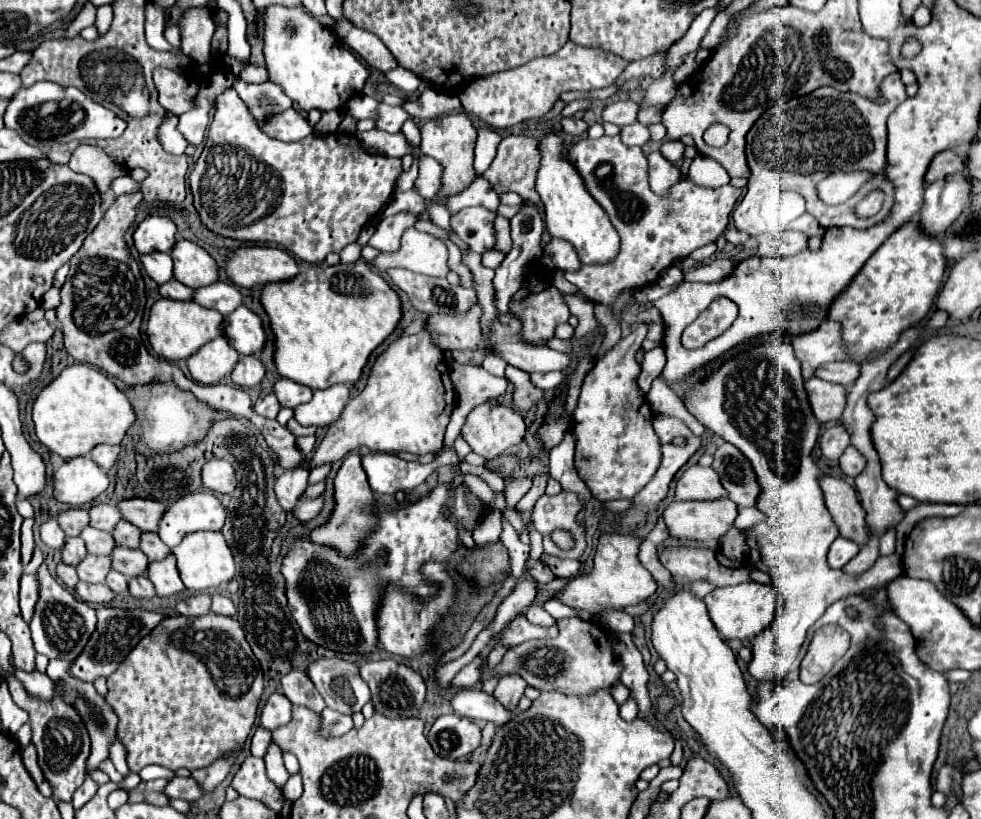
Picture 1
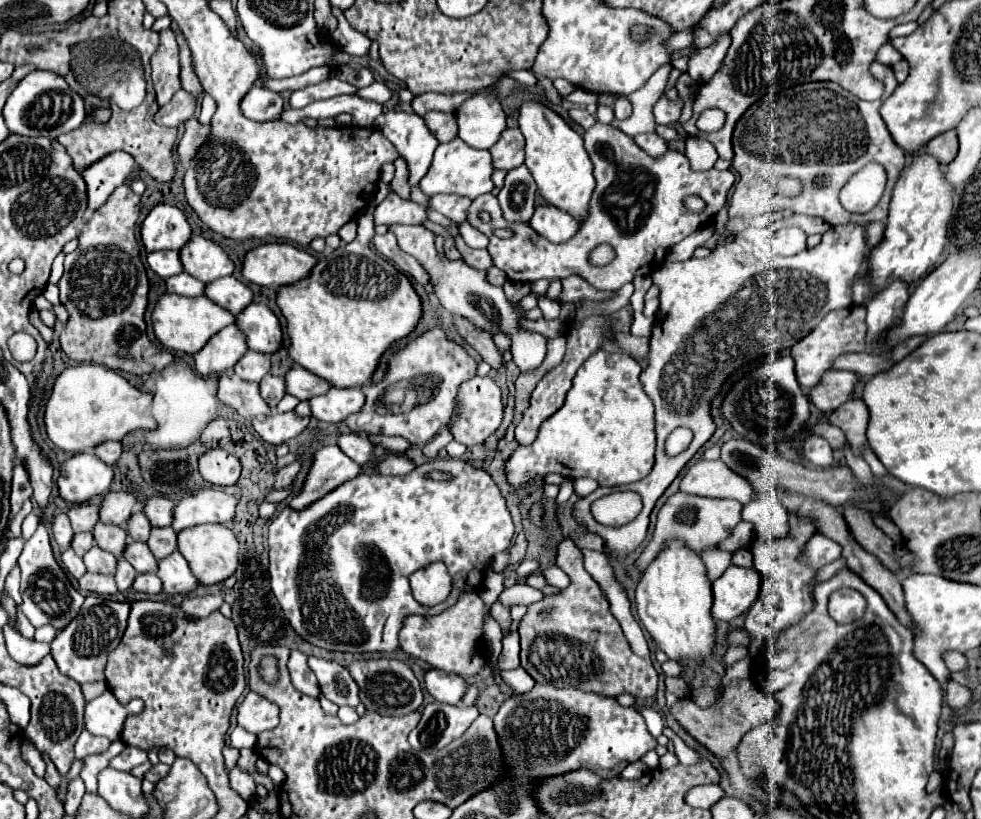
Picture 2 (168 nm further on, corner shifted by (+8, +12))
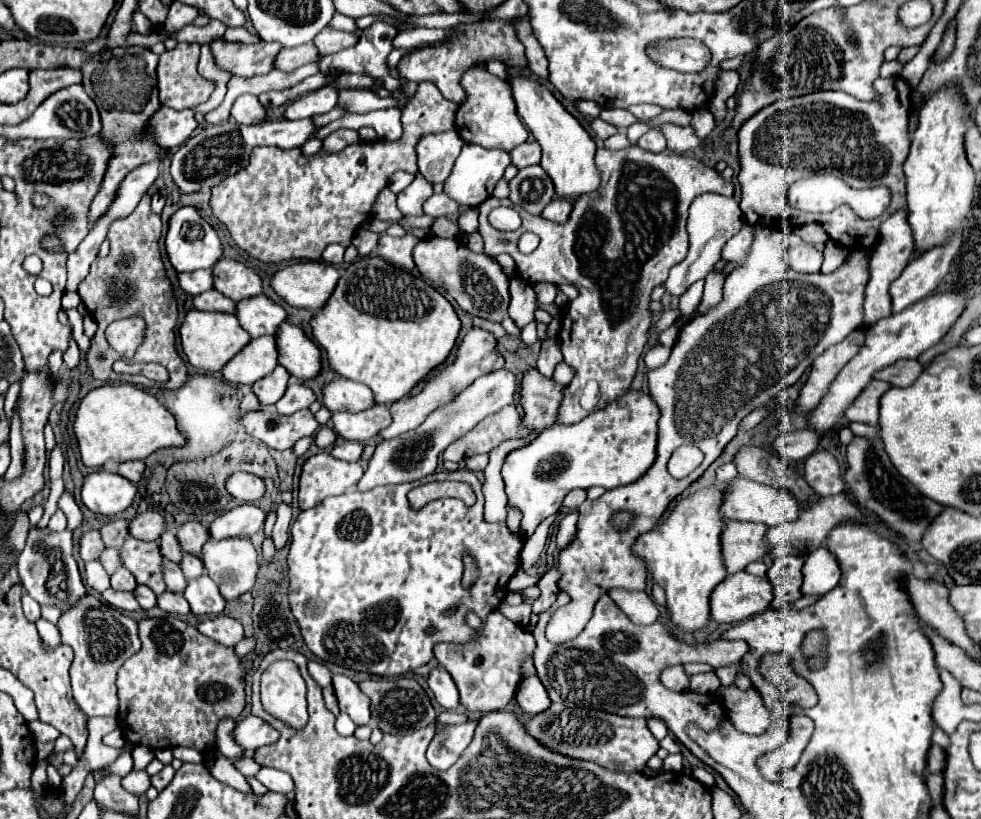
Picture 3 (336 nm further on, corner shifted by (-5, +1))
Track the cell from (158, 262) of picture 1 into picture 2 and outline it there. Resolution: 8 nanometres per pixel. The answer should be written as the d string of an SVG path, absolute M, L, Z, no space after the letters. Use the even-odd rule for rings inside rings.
M162 250L162 252L150 252L148 254L148 264L150 268L160 276L160 278L170 278L174 274L180 274L184 272L182 268L182 262L180 262L180 256L178 252L174 250Z

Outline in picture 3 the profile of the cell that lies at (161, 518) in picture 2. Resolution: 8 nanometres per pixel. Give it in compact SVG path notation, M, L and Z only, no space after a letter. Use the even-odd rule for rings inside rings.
M189 521L189 523L185 523L185 525L179 527L177 539L179 539L181 549L183 549L185 553L199 555L203 543L209 539L207 527L203 527L199 521Z

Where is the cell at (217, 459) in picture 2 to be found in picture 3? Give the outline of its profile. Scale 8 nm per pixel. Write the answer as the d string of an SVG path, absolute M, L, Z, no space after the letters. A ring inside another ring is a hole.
M237 471L237 473L229 475L225 481L225 487L231 497L245 501L245 503L255 503L265 493L263 479L253 473L245 473L245 471Z

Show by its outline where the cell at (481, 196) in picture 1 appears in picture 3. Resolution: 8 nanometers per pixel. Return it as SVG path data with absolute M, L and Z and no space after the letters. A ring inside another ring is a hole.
M465 143L459 159L455 161L453 173L443 183L443 191L463 207L479 207L485 199L489 199L493 195L493 189L501 181L509 163L511 163L511 159L509 159L509 153L505 153L505 151L487 151L483 147Z

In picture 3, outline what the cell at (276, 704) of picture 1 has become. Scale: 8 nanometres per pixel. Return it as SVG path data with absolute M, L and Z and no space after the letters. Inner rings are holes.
M247 715L243 721L239 721L233 733L237 743L245 749L259 749L279 739L279 731L255 715Z

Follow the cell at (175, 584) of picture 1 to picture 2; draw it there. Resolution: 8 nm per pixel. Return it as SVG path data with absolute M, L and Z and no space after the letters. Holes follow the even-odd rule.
M176 550L168 558L158 562L158 578L164 584L166 594L188 594L198 588L198 578L190 572L190 566L186 564L186 558Z

